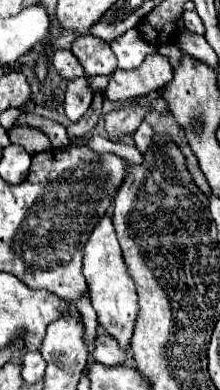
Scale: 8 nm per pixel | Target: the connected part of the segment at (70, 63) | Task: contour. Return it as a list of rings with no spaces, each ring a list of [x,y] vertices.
[[[65,49],[55,51],[55,55],[53,55],[53,67],[65,79],[75,79],[75,77],[85,75],[81,63],[77,61],[77,57],[71,51],[65,51]]]

